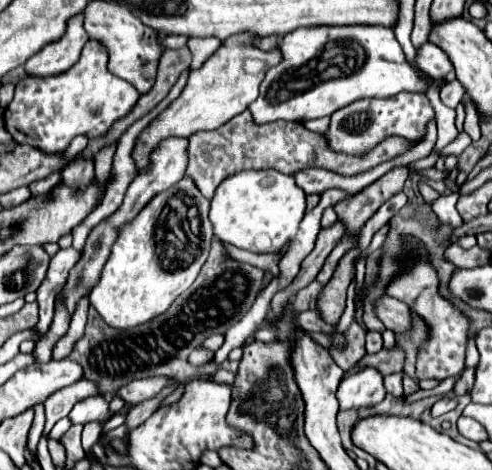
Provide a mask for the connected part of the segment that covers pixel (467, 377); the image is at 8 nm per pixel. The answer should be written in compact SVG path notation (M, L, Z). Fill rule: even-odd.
M463 369L461 377L457 379L457 383L453 385L453 393L455 395L465 395L471 391L473 387L473 379L475 379L475 369Z

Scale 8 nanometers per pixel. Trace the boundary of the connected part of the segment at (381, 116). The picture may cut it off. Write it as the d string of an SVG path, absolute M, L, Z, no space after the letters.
M399 93L389 99L363 99L355 101L331 115L327 139L331 149L359 155L389 135L419 141L425 135L425 125L433 117L433 107L423 93Z

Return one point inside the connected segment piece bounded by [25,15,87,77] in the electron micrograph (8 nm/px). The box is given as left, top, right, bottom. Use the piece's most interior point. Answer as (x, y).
(54, 58)

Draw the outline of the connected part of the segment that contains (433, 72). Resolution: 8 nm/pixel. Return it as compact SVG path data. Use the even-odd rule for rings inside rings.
M427 41L425 45L421 45L421 47L417 49L415 63L417 63L417 67L419 67L423 73L427 73L427 75L431 75L431 77L437 77L437 79L441 79L441 77L445 77L449 71L453 71L453 65L451 65L447 53L443 53L443 49L439 49L437 45L433 45L431 41Z

